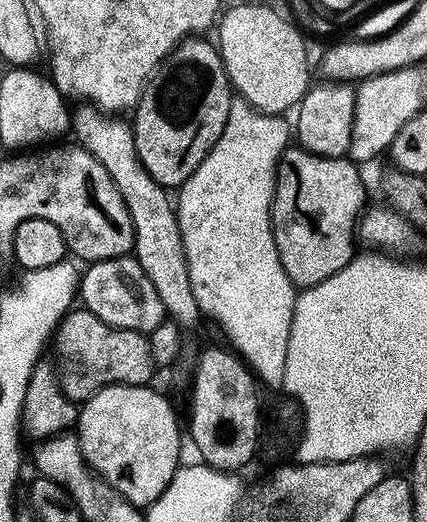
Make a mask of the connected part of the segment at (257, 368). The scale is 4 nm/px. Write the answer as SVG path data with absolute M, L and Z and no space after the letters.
M241 97L232 98L229 105L229 117L225 117L225 129L221 129L221 137L209 149L205 161L193 174L183 183L177 191L177 214L179 216L179 228L183 234L183 248L187 258L187 268L189 269L189 281L193 285L193 297L197 297L197 305L204 316L212 315L217 322L223 326L225 334L231 338L230 346L245 360L248 368L260 380L267 383L282 384L285 377L285 357L289 349L289 333L291 332L291 322L295 312L295 300L297 298L297 288L291 282L291 278L285 273L285 269L279 260L277 245L275 244L275 232L271 222L271 202L275 196L275 168L279 165L279 160L283 158L283 152L288 150L293 139L293 123L290 118L283 115L267 115L264 111L258 111L249 101Z

